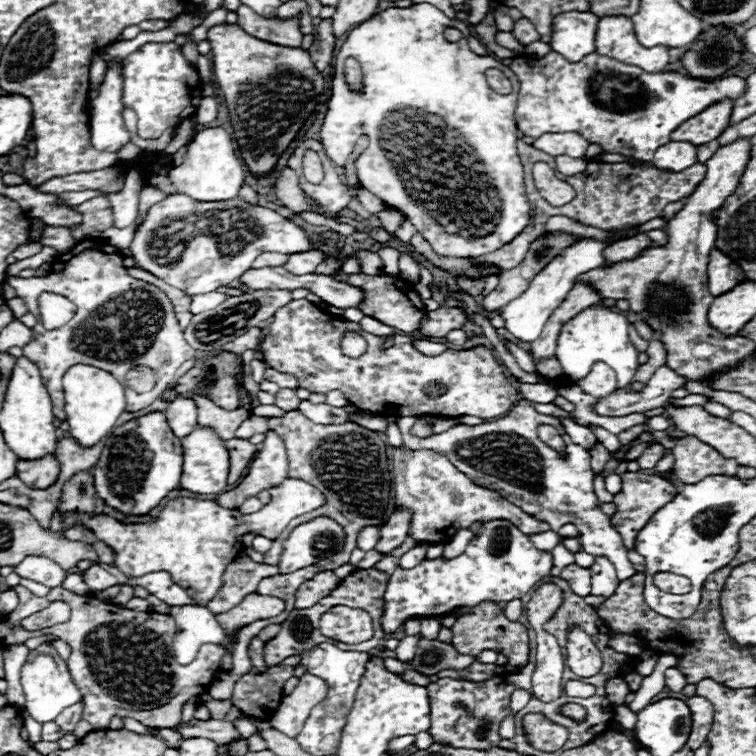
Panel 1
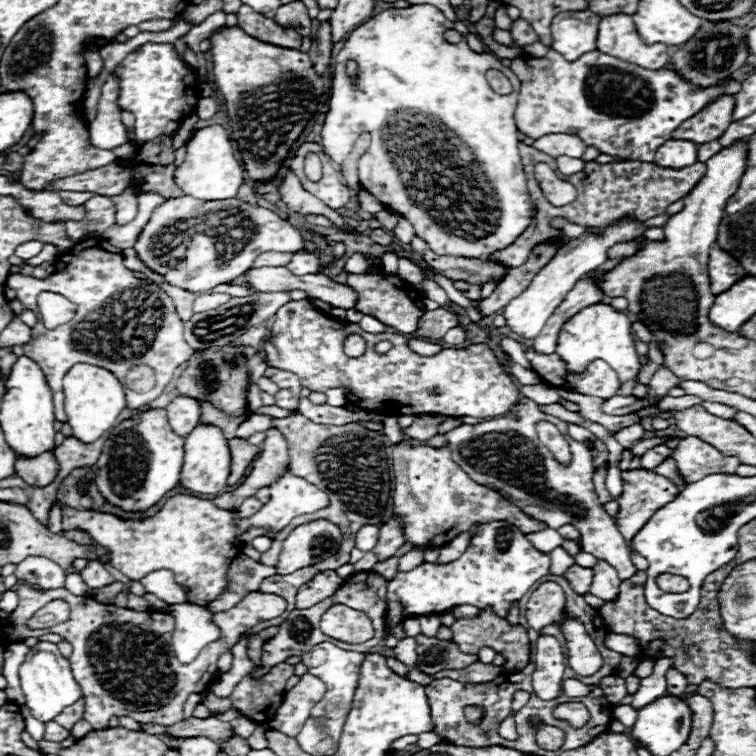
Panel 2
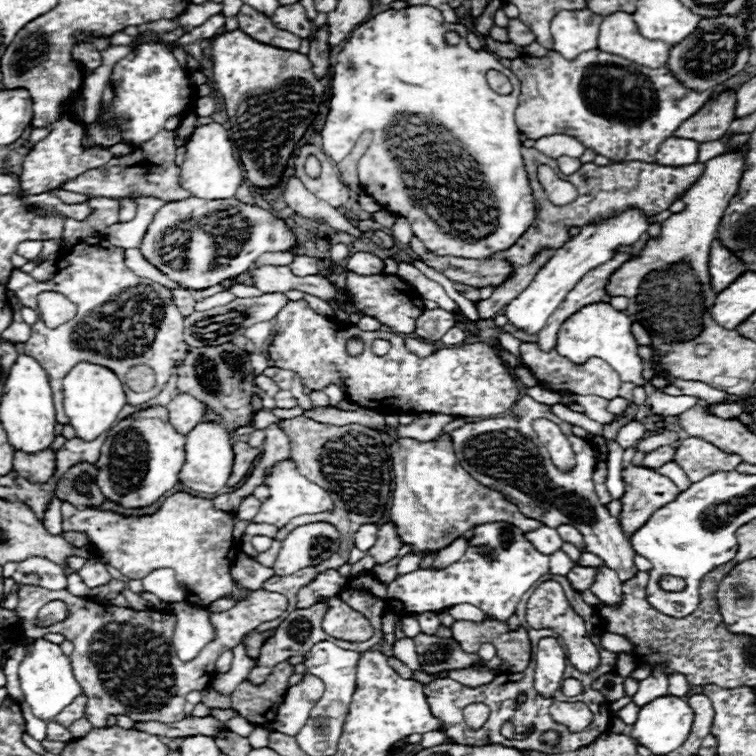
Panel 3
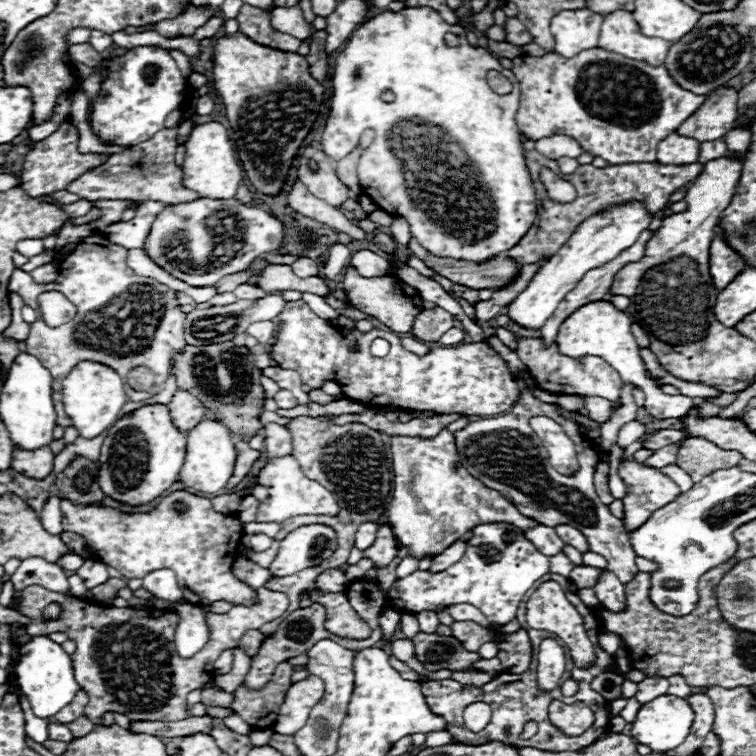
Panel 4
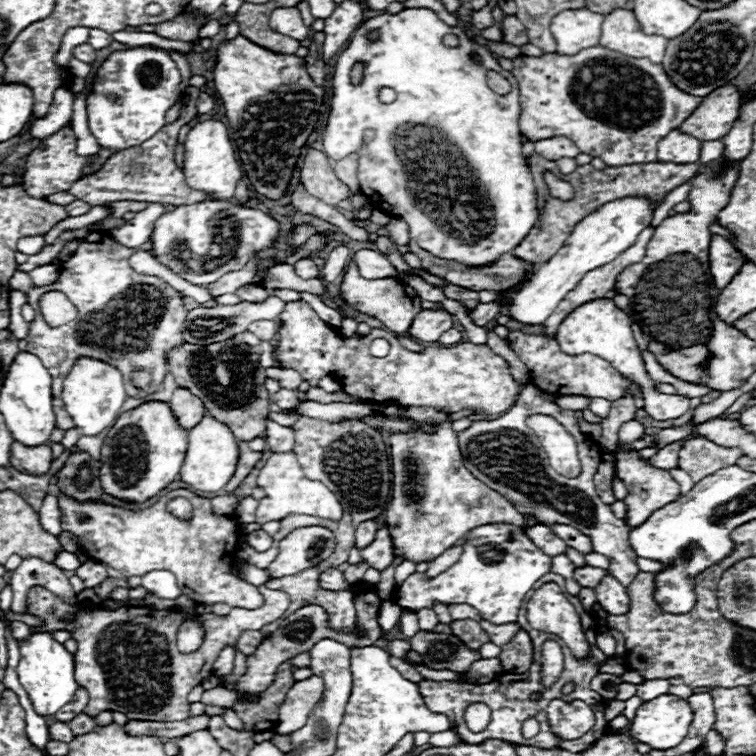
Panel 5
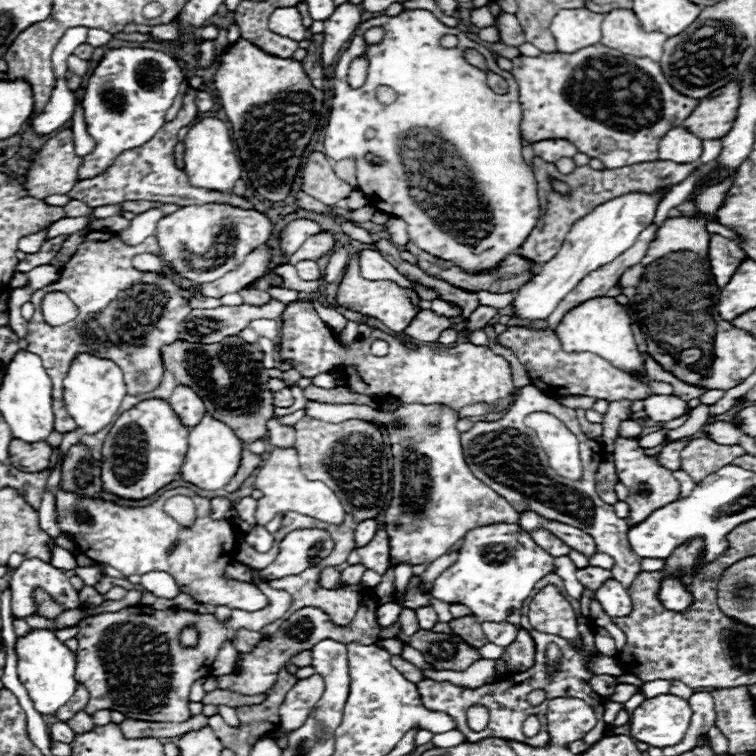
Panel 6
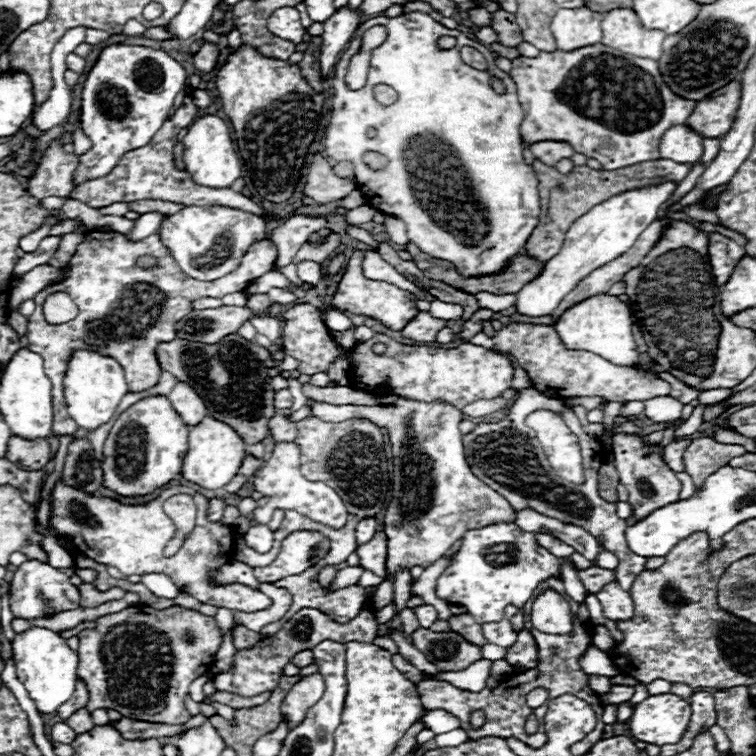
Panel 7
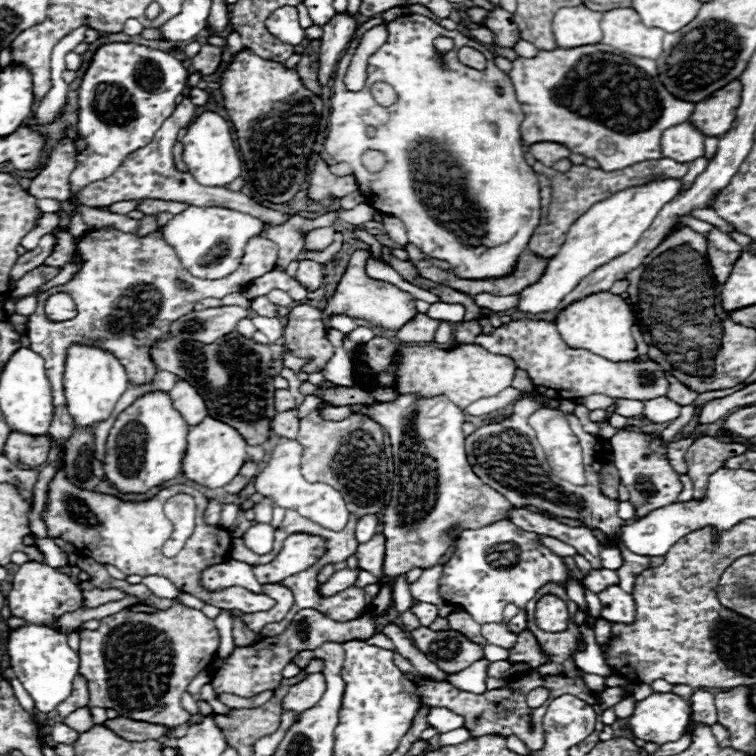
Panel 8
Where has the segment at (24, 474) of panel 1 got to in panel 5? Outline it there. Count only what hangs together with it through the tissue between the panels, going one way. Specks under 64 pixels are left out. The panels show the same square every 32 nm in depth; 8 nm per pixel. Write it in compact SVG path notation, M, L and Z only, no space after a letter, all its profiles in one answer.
M12 442L10 464L24 474L42 476L52 466L52 450L50 446L36 446L36 450L32 450L32 448L20 446L20 442Z

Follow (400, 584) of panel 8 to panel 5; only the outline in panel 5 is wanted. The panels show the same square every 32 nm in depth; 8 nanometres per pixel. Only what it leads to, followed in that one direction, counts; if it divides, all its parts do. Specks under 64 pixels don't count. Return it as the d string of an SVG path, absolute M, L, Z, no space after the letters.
M402 560L396 566L396 582L404 582L404 578L408 578L412 572L416 572L416 562L412 560Z

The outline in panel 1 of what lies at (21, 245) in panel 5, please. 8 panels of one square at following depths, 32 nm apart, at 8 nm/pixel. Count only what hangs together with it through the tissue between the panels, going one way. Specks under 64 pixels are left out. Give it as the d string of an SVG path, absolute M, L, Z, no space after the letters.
M24 244L24 246L20 246L12 256L14 256L16 260L24 260L24 258L30 258L30 256L34 256L36 252L40 252L40 248L42 248L42 244Z

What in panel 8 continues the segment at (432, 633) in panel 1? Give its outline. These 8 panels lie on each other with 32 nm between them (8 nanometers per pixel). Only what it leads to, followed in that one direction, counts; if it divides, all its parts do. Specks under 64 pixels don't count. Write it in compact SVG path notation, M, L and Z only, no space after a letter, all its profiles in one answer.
M420 602L420 604L412 606L410 610L418 616L420 624L422 624L422 626L426 626L426 628L428 628L428 626L436 620L436 616L438 616L438 608L436 608L434 604L426 604L426 602Z

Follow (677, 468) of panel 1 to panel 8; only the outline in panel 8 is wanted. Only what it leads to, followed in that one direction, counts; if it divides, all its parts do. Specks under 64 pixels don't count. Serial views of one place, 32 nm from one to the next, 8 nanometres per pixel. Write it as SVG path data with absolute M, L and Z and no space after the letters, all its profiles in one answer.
M710 436L696 438L684 456L688 476L692 478L694 484L694 492L700 496L706 490L708 476L714 474L718 468L722 468L728 458L740 456L744 452L746 452L744 444L728 444Z

